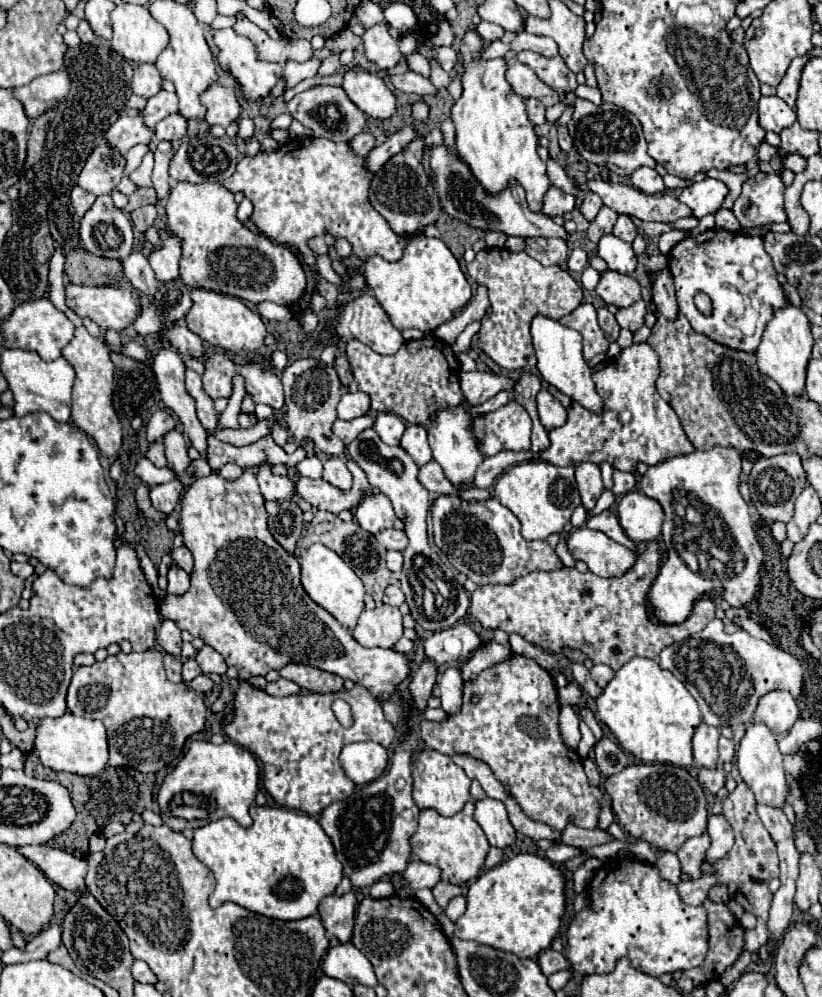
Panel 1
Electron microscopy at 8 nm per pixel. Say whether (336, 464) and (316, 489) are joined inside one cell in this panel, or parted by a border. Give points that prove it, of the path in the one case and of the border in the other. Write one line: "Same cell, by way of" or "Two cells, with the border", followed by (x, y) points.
Two cells, with the border (322, 479), (331, 484), (331, 486), (339, 488), (339, 490), (350, 490), (354, 482), (354, 476), (349, 468), (347, 468), (347, 458)

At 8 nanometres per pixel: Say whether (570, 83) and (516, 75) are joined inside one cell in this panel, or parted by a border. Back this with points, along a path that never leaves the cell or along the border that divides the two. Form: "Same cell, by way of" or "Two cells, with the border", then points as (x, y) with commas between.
Two cells, with the border (515, 60), (529, 66), (537, 74), (539, 80), (548, 84), (560, 95)

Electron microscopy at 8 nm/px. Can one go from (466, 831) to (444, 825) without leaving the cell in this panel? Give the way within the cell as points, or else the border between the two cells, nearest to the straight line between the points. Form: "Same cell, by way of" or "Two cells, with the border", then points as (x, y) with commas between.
Same cell, by way of (455, 825)

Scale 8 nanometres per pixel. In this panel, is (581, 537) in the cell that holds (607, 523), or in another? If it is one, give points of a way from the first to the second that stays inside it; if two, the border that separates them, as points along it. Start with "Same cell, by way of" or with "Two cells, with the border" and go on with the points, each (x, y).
Two cells, with the border (584, 525), (591, 530), (603, 532), (611, 540), (637, 553)

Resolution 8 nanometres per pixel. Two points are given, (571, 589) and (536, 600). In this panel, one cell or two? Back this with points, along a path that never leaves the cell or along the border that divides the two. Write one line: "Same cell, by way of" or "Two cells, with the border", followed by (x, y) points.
Same cell, by way of (537, 598)

